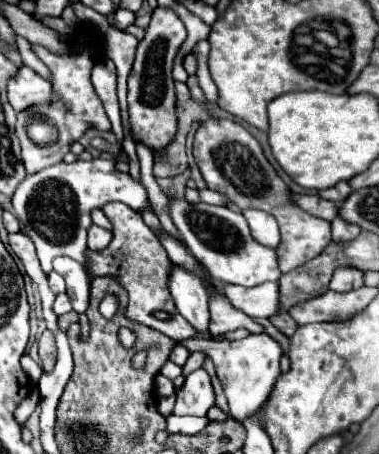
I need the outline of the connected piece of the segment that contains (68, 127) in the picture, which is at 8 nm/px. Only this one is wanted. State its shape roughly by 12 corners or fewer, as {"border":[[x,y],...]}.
{"border":[[79,34],[70,53],[34,53],[54,77],[54,103],[18,113],[26,173],[62,161],[88,127],[110,129]]}

